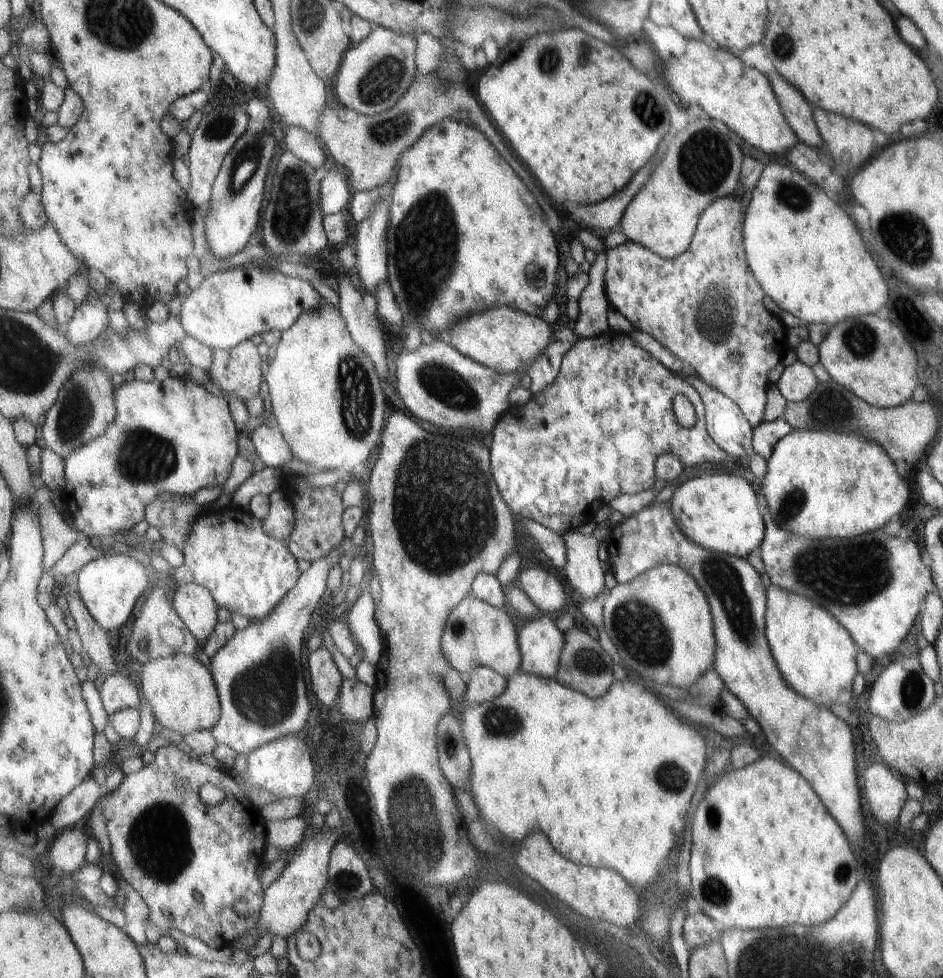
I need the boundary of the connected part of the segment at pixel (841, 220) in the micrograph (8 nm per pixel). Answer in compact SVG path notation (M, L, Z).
M777 163L764 164L764 170L752 190L749 215L745 220L745 248L749 268L769 296L782 310L799 318L804 325L828 324L830 327L842 320L876 314L888 304L888 284L877 264L864 248L864 242L846 216L846 212L832 202L822 187L807 176Z

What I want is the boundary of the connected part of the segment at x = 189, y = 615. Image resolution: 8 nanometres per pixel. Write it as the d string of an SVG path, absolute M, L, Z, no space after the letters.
M198 583L178 586L173 604L198 640L206 640L214 634L219 604L208 588Z

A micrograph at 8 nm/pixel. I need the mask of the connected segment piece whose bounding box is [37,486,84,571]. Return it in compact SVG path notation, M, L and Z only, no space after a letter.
M42 487L37 494L38 514L45 534L46 571L52 571L54 566L66 556L71 546L74 546L84 534L70 526L64 516L54 505L54 492L48 487Z

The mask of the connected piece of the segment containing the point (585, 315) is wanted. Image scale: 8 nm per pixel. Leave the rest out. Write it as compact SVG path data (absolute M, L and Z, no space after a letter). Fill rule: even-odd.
M605 247L601 252L599 252L596 264L592 265L588 260L579 264L579 270L586 274L590 274L592 278L592 284L584 291L582 298L579 300L581 304L581 315L577 321L575 331L576 334L580 336L580 340L591 339L592 337L598 338L599 336L608 334L608 332L612 330L609 321L609 310L612 304L606 288L606 274L609 268L608 251L609 250Z

